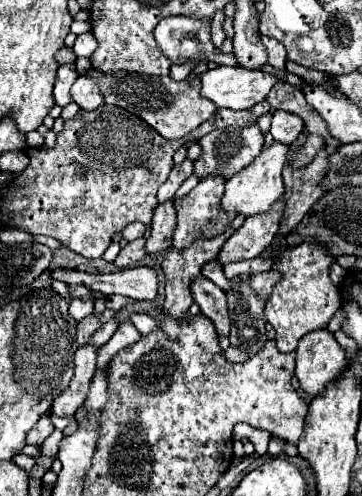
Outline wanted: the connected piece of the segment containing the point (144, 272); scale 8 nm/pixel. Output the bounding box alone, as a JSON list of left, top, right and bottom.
[52,266,158,300]

